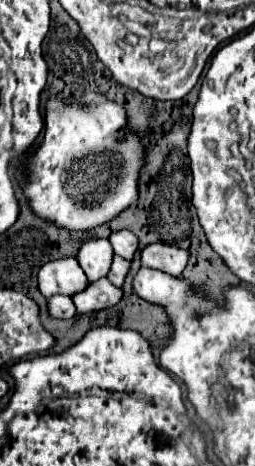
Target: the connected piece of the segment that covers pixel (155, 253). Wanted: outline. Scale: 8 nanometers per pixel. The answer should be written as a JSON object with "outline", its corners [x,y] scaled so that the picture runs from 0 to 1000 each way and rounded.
{"outline":[[[588,524],[557,536],[557,571],[706,592],[737,567],[737,541],[667,524]]]}

